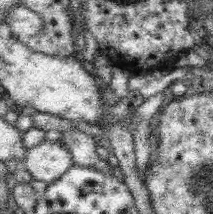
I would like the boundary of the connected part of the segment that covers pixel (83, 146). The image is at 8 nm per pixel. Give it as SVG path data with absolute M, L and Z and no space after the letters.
M69 130L62 133L61 143L65 143L70 149L75 166L93 167L101 173L113 175L113 167L107 161L101 161L97 155L97 143L95 139L80 130Z

